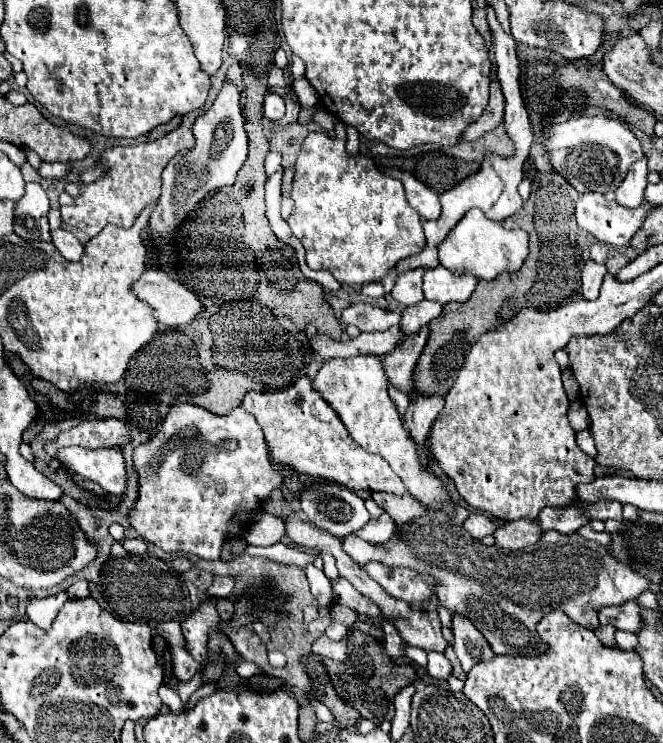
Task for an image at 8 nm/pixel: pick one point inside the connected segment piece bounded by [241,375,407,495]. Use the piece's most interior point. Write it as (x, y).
(302, 432)

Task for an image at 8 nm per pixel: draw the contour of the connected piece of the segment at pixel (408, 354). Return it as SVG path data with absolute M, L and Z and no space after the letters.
M428 325L423 326L417 333L410 335L397 345L391 353L385 355L385 373L389 373L389 383L395 383L397 387L405 387L409 395L413 395L413 387L409 387L409 375L413 371L413 363L417 363L425 343L429 337Z

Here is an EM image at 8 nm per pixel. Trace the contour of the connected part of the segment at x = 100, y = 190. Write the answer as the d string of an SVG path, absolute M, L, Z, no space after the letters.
M177 127L175 131L167 133L165 137L145 143L145 145L135 145L135 147L113 147L107 149L101 157L99 163L109 165L109 173L93 183L83 185L83 195L75 199L75 205L71 207L61 207L61 217L63 223L83 229L87 235L97 235L105 225L113 223L117 227L129 229L133 227L135 219L141 215L141 211L155 203L161 195L161 173L165 165L181 151L194 147L195 138L191 129L187 127Z

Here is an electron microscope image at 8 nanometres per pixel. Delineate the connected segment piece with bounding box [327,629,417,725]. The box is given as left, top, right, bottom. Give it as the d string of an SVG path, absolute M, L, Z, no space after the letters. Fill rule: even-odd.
M351 629L347 635L347 641L349 641L347 659L343 663L327 663L327 671L329 671L329 677L333 681L337 695L347 705L357 709L361 713L361 717L365 717L377 725L381 725L383 721L391 721L395 715L393 697L403 687L411 685L417 679L413 667L395 667L395 663L385 653L381 643L375 637L371 637L359 629ZM397 669L401 669L401 671L397 671ZM407 669L411 669L411 671L407 671Z

